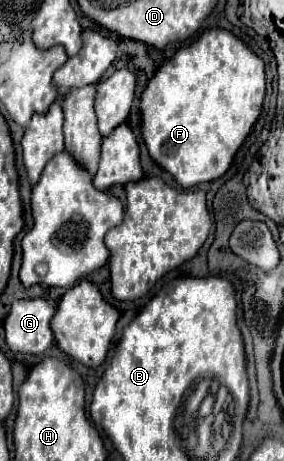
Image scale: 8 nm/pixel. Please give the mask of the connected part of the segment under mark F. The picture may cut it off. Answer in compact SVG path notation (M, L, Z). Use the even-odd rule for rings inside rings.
M227 30L203 32L197 42L177 50L171 60L159 66L141 94L141 130L149 156L183 188L195 188L221 178L259 120L265 92L265 64L259 56Z

